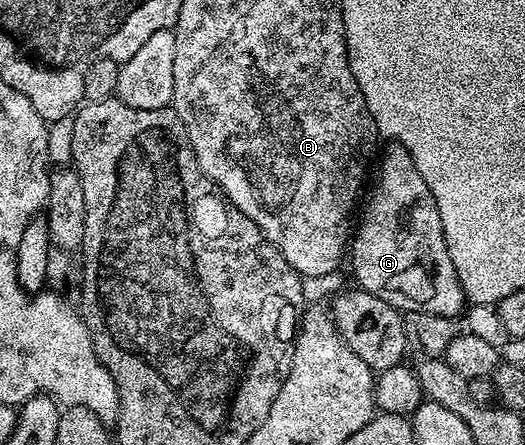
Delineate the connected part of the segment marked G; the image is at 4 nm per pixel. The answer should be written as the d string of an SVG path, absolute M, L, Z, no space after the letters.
M395 143L387 147L389 149L385 151L384 158L383 153L379 158L380 174L377 175L376 186L372 189L372 202L363 206L362 216L350 241L350 261L352 257L355 284L370 295L378 295L378 299L390 303L404 313L422 311L430 315L459 318L459 313L466 306L466 298L458 279L458 271L454 271L454 262L450 260L450 251L446 251L446 235L442 235L442 215L438 215L438 203L434 203L434 195L430 195L426 179L422 179L418 167L414 167L410 151Z

